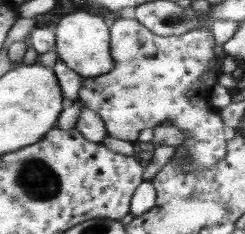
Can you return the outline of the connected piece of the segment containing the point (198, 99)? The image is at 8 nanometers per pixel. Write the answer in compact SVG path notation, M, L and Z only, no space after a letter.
M117 18L110 28L111 56L115 67L103 76L83 78L78 100L94 110L105 123L108 135L127 142L135 142L142 129L154 128L164 121L183 129L181 147L187 151L185 163L191 169L208 169L220 163L227 155L228 141L224 138L224 122L210 107L210 91L218 79L218 63L214 53L214 37L208 29L188 31L180 36L163 37L152 33L136 19Z

